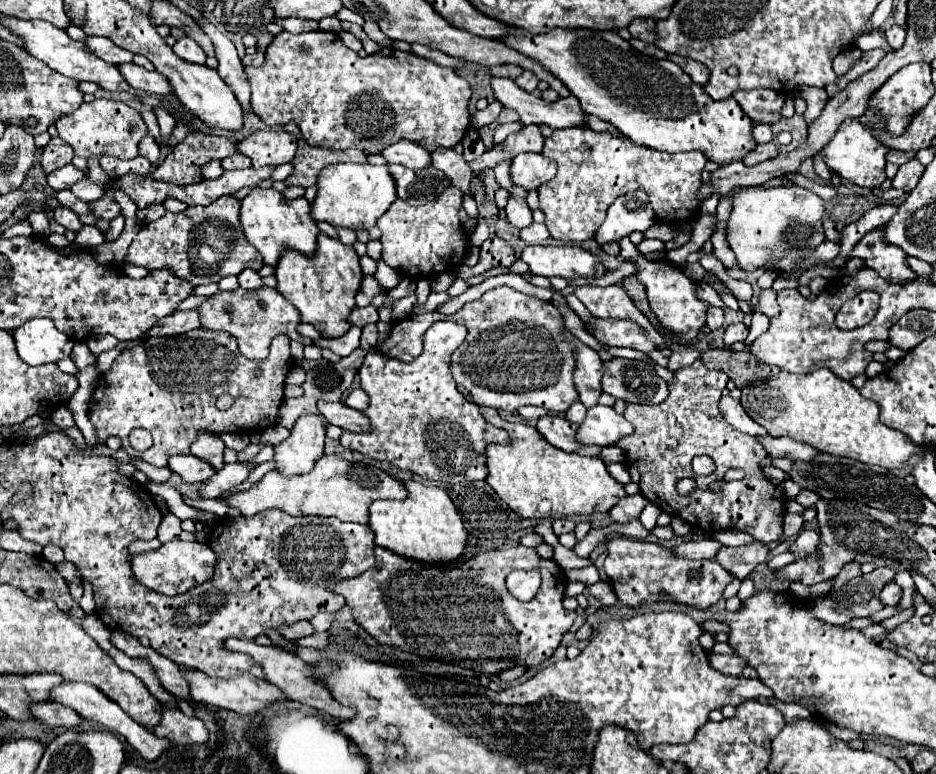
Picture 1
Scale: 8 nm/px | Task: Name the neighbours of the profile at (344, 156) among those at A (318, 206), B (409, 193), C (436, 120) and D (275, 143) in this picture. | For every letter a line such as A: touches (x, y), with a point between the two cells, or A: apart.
A: touches (336, 164)
B: apart
C: touches (319, 145)
D: touches (296, 142)

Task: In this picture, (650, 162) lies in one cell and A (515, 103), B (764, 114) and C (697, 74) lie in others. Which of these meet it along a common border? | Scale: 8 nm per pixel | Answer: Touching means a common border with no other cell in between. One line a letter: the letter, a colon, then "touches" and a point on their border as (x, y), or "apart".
A: touches (569, 126)
B: apart
C: apart

